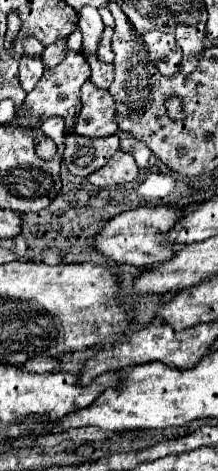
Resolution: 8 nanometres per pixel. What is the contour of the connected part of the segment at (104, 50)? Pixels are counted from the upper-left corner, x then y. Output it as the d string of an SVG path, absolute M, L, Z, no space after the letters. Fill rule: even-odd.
M105 27L103 35L101 35L101 43L99 43L99 51L97 51L97 59L103 63L113 63L113 49L111 49L111 37L113 37L113 29Z

